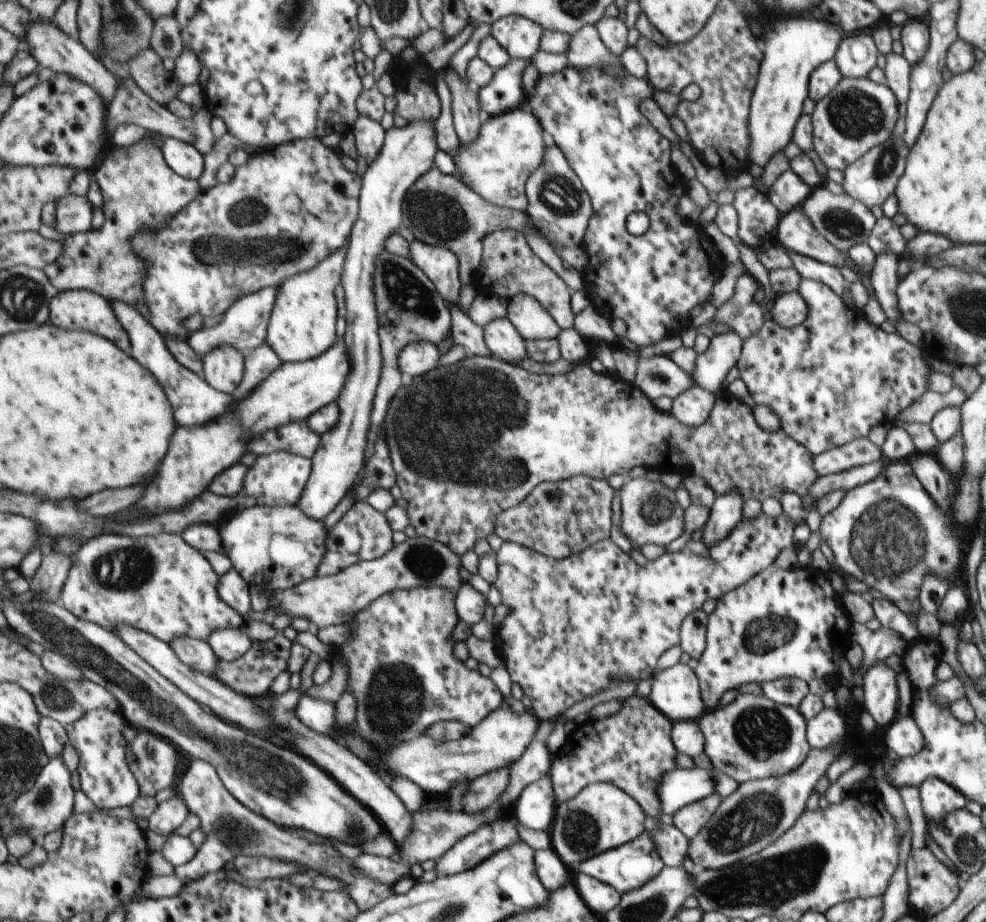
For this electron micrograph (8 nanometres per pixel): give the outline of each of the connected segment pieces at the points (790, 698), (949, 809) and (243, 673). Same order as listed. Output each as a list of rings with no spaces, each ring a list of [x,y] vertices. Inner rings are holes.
[[[778,678],[772,682],[759,684],[762,694],[778,704],[792,706],[799,709],[802,700],[810,693],[809,684],[802,679]]]
[[[929,778],[920,784],[919,796],[927,824],[940,821],[958,809],[965,809],[967,800],[960,790],[938,778]]]
[[[280,632],[274,640],[268,642],[255,641],[254,646],[246,656],[235,661],[220,661],[220,668],[215,676],[220,678],[224,684],[230,685],[236,692],[246,696],[260,697],[273,693],[272,684],[274,680],[290,668],[294,642],[288,640],[284,633]]]

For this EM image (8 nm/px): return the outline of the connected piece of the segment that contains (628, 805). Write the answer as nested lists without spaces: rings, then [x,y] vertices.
[[[591,783],[569,803],[556,804],[556,814],[549,831],[551,846],[562,862],[574,870],[580,862],[638,839],[646,832],[648,820],[640,802],[624,790],[609,783]]]

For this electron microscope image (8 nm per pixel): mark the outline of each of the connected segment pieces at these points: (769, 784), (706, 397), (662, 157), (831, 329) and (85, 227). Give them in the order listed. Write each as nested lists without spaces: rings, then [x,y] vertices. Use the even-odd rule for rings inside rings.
[[[844,742],[834,748],[811,748],[802,766],[788,775],[740,783],[733,794],[722,798],[710,821],[689,841],[687,854],[692,863],[700,864],[705,870],[724,869],[781,839],[805,812],[806,800],[814,792],[816,782],[826,775],[828,767],[846,746]]]
[[[692,385],[672,401],[670,414],[688,428],[696,428],[709,420],[714,406],[714,394]]]
[[[568,64],[558,74],[542,74],[534,90],[528,108],[550,134],[552,143],[565,156],[570,156],[569,164],[574,164],[574,172],[582,176],[585,191],[593,198],[590,236],[586,236],[586,244],[581,245],[588,256],[586,276],[590,276],[590,288],[594,288],[592,304],[604,318],[624,320],[628,327],[626,338],[642,348],[649,348],[665,337],[680,336],[687,329],[694,328],[690,312],[708,301],[716,276],[720,276],[720,268],[702,248],[698,228],[682,222],[684,218],[680,215],[676,216],[678,192],[682,188],[674,186],[672,190],[662,174],[662,170],[672,172],[672,168],[666,168],[670,166],[671,142],[638,110],[642,100],[653,96],[655,88],[652,82],[646,76],[638,78],[630,74],[625,67],[624,78],[614,78],[600,68],[578,70]],[[634,210],[644,210],[650,221],[648,231],[640,236],[632,236],[624,228],[626,216]]]
[[[802,277],[800,280],[802,284],[798,286],[798,292],[805,298],[809,306],[809,319],[802,325],[793,328],[787,328],[782,325],[778,325],[774,320],[764,321],[762,329],[753,336],[750,336],[743,342],[742,354],[736,368],[739,371],[739,378],[746,384],[749,395],[752,396],[755,404],[764,404],[768,406],[780,420],[780,428],[782,432],[789,433],[790,436],[798,442],[798,444],[804,444],[806,448],[810,450],[814,455],[824,454],[830,449],[842,446],[843,444],[850,443],[852,440],[864,437],[868,434],[868,430],[882,422],[884,418],[886,420],[896,420],[900,412],[904,412],[913,402],[916,402],[924,392],[930,389],[930,368],[926,364],[925,357],[922,356],[921,349],[916,348],[914,344],[910,344],[900,336],[898,333],[886,334],[884,330],[880,330],[879,326],[872,326],[870,320],[866,319],[866,315],[862,310],[858,310],[856,307],[846,306],[846,300],[842,300],[843,296],[838,296],[837,292],[828,288],[822,282],[815,280],[808,280]]]
[[[68,195],[58,202],[57,231],[62,234],[75,235],[92,229],[94,208],[88,196]]]

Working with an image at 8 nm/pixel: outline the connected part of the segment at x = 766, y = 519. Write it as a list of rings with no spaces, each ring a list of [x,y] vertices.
[[[763,511],[752,520],[740,520],[736,524],[736,528],[720,542],[707,546],[708,556],[698,556],[694,553],[686,554],[686,552],[665,552],[664,556],[656,558],[656,560],[648,560],[646,566],[637,564],[626,552],[622,551],[618,544],[614,544],[613,540],[601,540],[586,548],[585,551],[578,554],[567,556],[563,559],[553,559],[544,556],[542,553],[536,552],[534,549],[528,548],[515,542],[506,542],[496,552],[496,562],[498,565],[498,578],[493,583],[501,595],[501,603],[508,607],[507,617],[504,618],[501,627],[498,628],[494,639],[496,649],[501,654],[503,664],[510,674],[511,680],[518,684],[532,702],[531,712],[537,717],[537,720],[555,720],[558,719],[570,707],[574,707],[578,703],[590,699],[590,696],[598,695],[598,692],[606,692],[606,688],[610,688],[610,684],[614,684],[614,680],[622,680],[622,678],[632,678],[632,680],[646,680],[652,678],[656,666],[658,666],[658,658],[672,646],[678,645],[678,628],[683,625],[683,620],[688,618],[690,614],[700,610],[702,604],[706,600],[718,600],[728,591],[741,587],[742,584],[748,583],[758,572],[762,572],[764,568],[774,564],[774,558],[778,556],[778,552],[786,547],[792,547],[794,542],[794,520],[790,520],[784,512],[778,518],[766,515]]]

